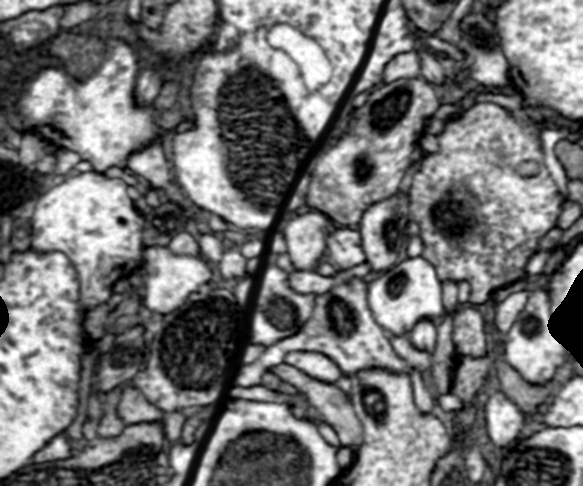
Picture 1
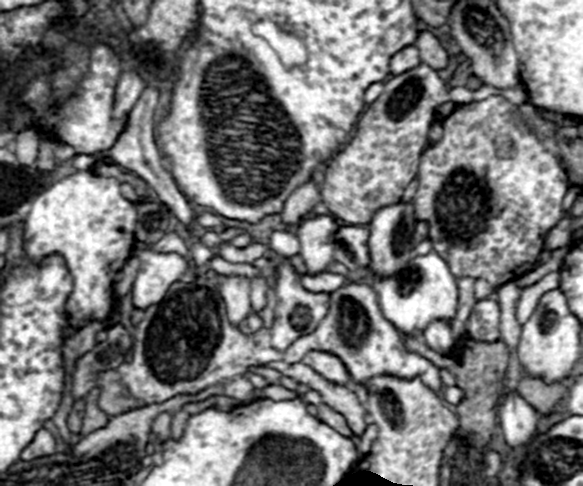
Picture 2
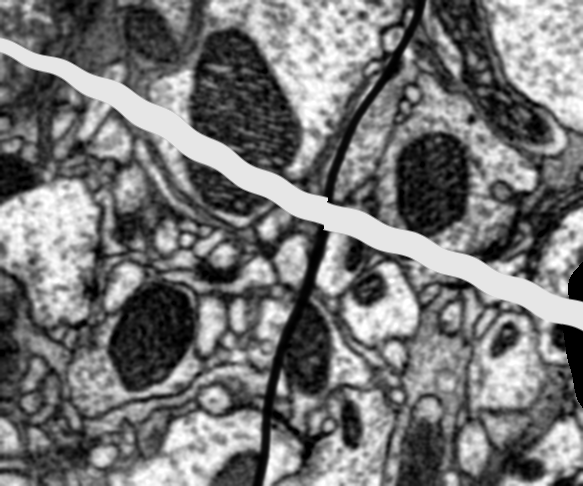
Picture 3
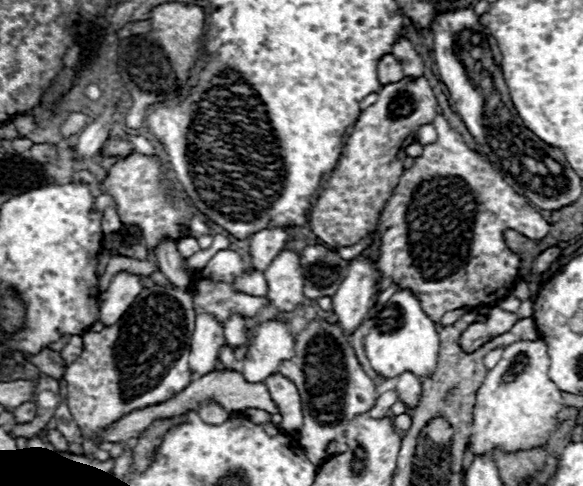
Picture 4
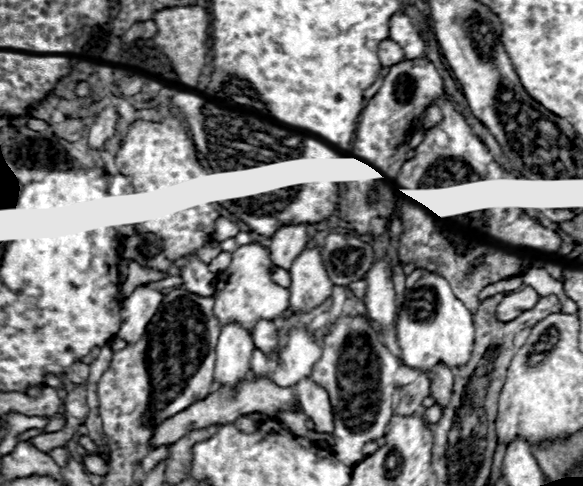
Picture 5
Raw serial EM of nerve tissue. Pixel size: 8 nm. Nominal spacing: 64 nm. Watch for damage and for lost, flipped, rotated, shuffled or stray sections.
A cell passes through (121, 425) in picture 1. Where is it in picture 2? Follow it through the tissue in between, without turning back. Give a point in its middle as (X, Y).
(95, 418)

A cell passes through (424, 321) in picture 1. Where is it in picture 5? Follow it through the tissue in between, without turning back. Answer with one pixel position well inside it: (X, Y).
(443, 382)

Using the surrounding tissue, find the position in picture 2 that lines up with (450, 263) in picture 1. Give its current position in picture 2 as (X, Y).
(463, 256)

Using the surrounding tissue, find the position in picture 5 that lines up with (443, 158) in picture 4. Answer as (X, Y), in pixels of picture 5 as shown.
(451, 144)

